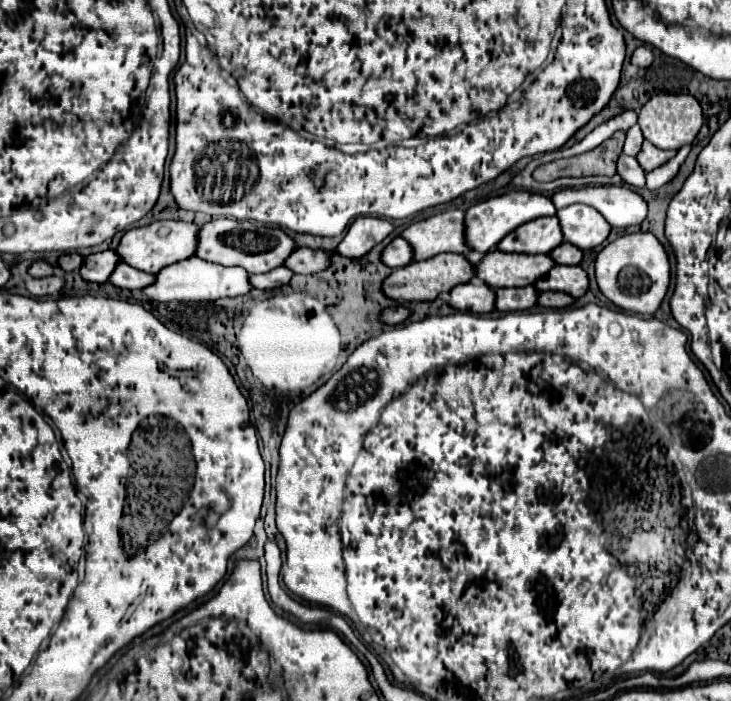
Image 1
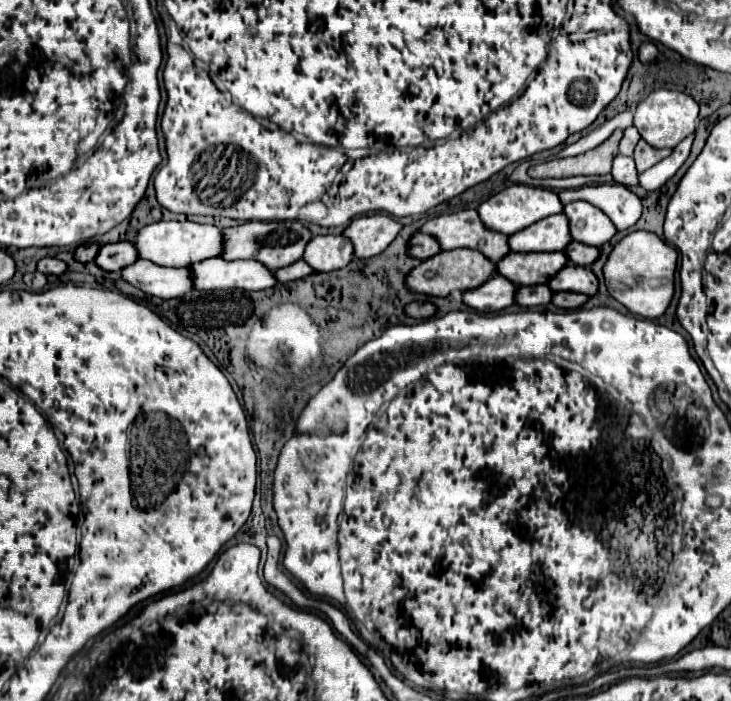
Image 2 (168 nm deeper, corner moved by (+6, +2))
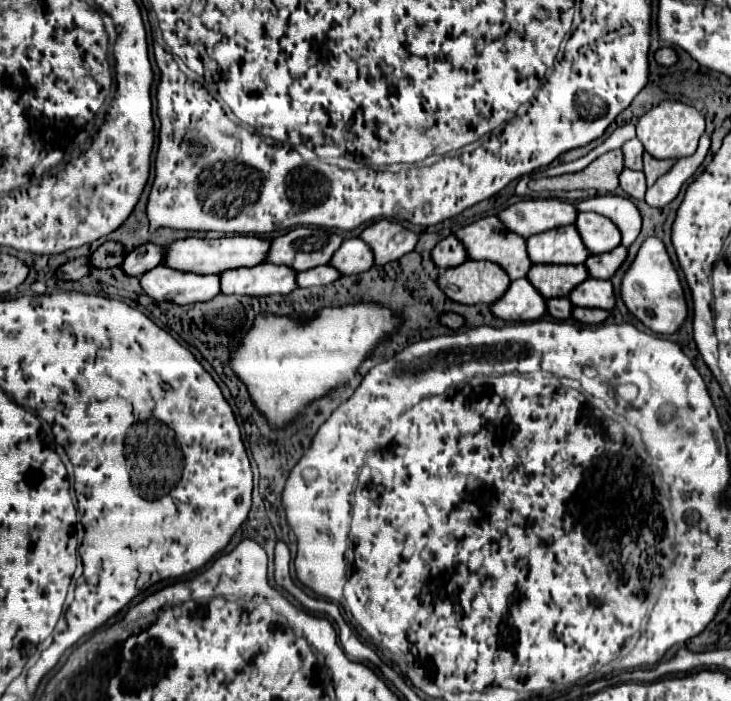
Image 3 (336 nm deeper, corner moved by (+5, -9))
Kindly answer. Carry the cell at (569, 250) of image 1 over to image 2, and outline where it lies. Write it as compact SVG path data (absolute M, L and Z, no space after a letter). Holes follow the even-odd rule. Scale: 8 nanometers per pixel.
M572 242L564 252L568 252L566 256L570 256L570 262L574 264L580 264L580 266L590 266L598 260L600 256L600 248L594 248L594 246L584 246L584 244L578 244L578 242Z

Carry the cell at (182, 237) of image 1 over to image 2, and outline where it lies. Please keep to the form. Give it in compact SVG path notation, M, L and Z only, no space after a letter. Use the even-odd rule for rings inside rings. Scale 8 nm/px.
M156 222L146 228L142 228L136 236L136 246L140 258L152 260L160 266L170 268L184 268L190 264L196 264L206 258L222 256L224 252L224 234L216 226L208 224L194 224L194 222Z

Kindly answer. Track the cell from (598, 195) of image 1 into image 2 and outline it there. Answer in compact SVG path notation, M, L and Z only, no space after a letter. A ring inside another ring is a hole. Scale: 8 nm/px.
M598 184L598 186L582 186L576 190L560 190L558 192L562 204L574 200L586 200L598 206L618 230L628 230L634 226L642 214L640 198L620 184Z

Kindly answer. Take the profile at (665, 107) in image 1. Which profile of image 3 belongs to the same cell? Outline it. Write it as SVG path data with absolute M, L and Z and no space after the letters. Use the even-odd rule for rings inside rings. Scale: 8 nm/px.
M661 101L657 107L649 109L637 123L637 139L643 143L645 151L657 159L679 159L693 155L703 131L703 115L695 107L679 101Z

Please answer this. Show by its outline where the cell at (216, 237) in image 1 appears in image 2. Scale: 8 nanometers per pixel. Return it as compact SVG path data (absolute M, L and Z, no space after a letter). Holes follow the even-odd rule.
M294 220L292 222L246 222L246 224L240 224L240 226L234 226L234 228L224 228L224 248L226 248L226 252L222 254L222 258L224 260L254 258L254 260L262 262L264 266L268 266L270 270L276 270L276 268L284 268L284 266L300 260L308 240L312 240L312 232L302 222L294 222Z

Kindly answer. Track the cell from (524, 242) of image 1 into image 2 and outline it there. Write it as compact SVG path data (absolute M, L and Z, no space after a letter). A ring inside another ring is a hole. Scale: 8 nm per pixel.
M564 214L548 216L510 236L512 252L552 252L564 250L572 242L568 218Z

